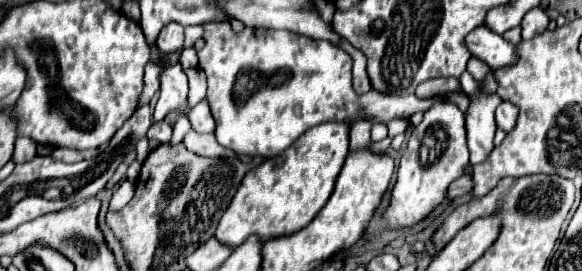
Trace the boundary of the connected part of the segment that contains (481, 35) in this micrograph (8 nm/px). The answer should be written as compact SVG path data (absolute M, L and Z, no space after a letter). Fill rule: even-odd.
M485 25L473 29L465 41L471 55L485 61L493 71L507 65L515 65L515 61L519 59L517 45L511 45L501 35L487 29Z

